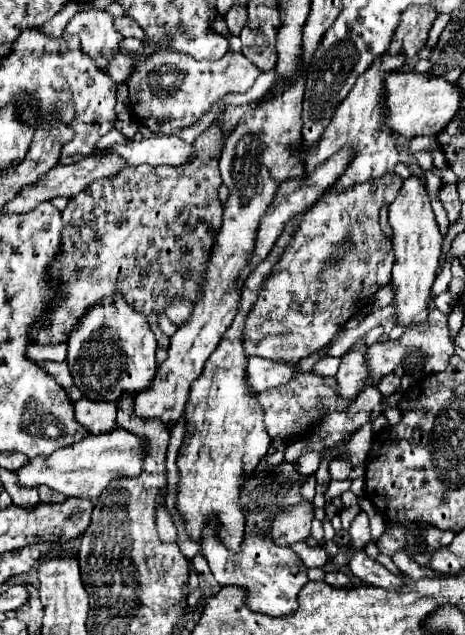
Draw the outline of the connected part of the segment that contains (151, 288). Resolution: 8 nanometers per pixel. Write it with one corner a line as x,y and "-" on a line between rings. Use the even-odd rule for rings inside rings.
210,126
198,138
194,148
198,150
198,158
186,166
126,166
122,174
114,178
102,178
92,182
74,196
66,210
62,212
62,254
52,264
50,272
60,276
66,288
66,300
48,314
44,326
36,326
32,330
32,338
36,344
56,344
68,340
78,318
100,298
112,296
120,292
136,312
150,316
160,314
164,304
174,296
184,296
192,302
200,298
200,282
202,272
208,266
210,246
214,236
222,226
222,210
224,206
218,200
218,186
222,184
218,158
222,154
224,138
218,138
218,126

